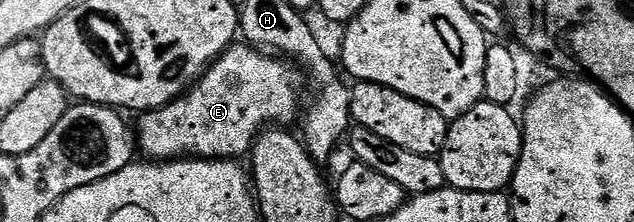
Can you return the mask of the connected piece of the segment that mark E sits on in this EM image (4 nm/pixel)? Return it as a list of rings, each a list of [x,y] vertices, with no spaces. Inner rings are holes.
[[[236,43],[182,96],[163,108],[155,108],[138,117],[138,151],[142,155],[144,152],[147,155],[144,157],[151,162],[246,157],[268,126],[291,126],[295,119],[300,119],[298,75],[300,73],[294,63],[283,58],[272,58],[266,51],[246,43]]]

